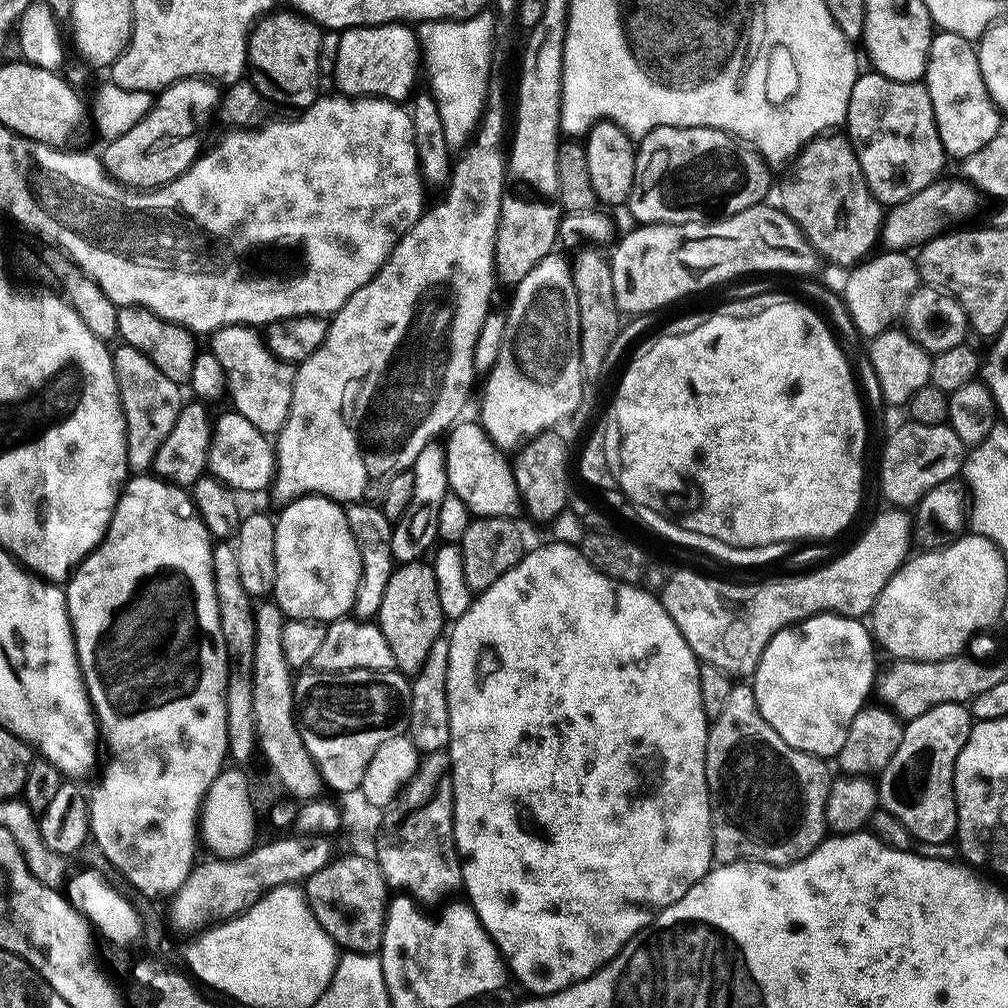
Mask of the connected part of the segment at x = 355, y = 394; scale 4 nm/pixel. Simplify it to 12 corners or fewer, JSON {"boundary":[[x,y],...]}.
{"boundary":[[492,139],[299,361],[281,505],[375,501],[461,419]]}

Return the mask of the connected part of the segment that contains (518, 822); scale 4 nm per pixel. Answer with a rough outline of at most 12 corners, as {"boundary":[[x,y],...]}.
{"boundary":[[547,542],[452,625],[463,891],[537,997],[713,867],[701,661]]}

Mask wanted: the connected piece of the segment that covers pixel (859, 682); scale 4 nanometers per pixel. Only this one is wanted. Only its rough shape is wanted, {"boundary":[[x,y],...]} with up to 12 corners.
{"boundary":[[860,618],[770,638],[751,681],[794,750],[839,757],[878,676]]}

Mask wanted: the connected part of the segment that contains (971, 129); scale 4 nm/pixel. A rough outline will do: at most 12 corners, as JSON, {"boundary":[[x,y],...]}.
{"boundary":[[937,31],[922,81],[949,157],[1001,135],[976,44]]}

